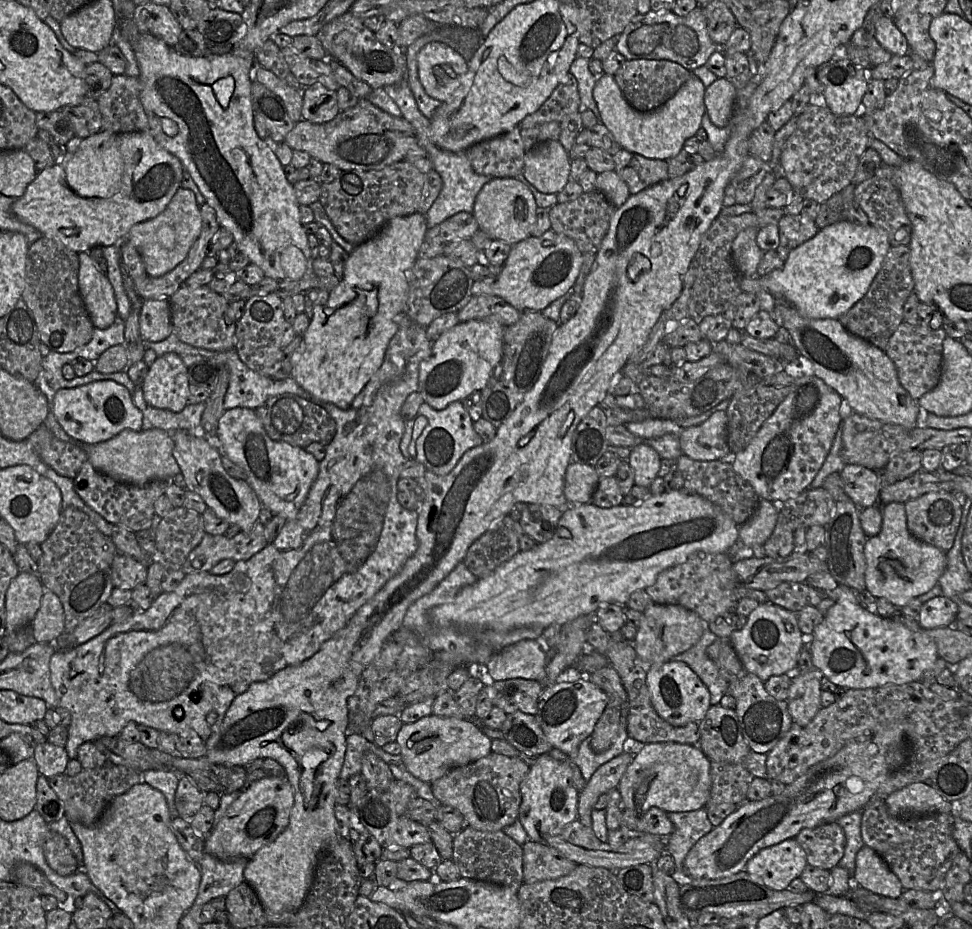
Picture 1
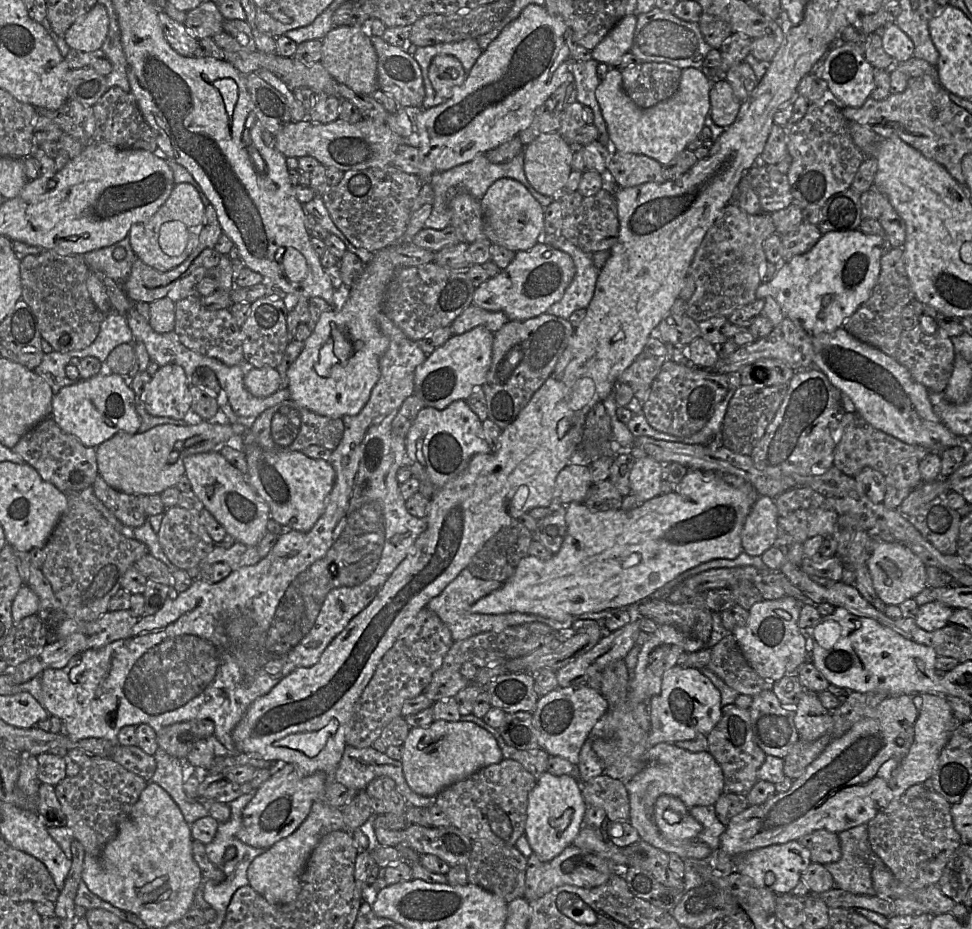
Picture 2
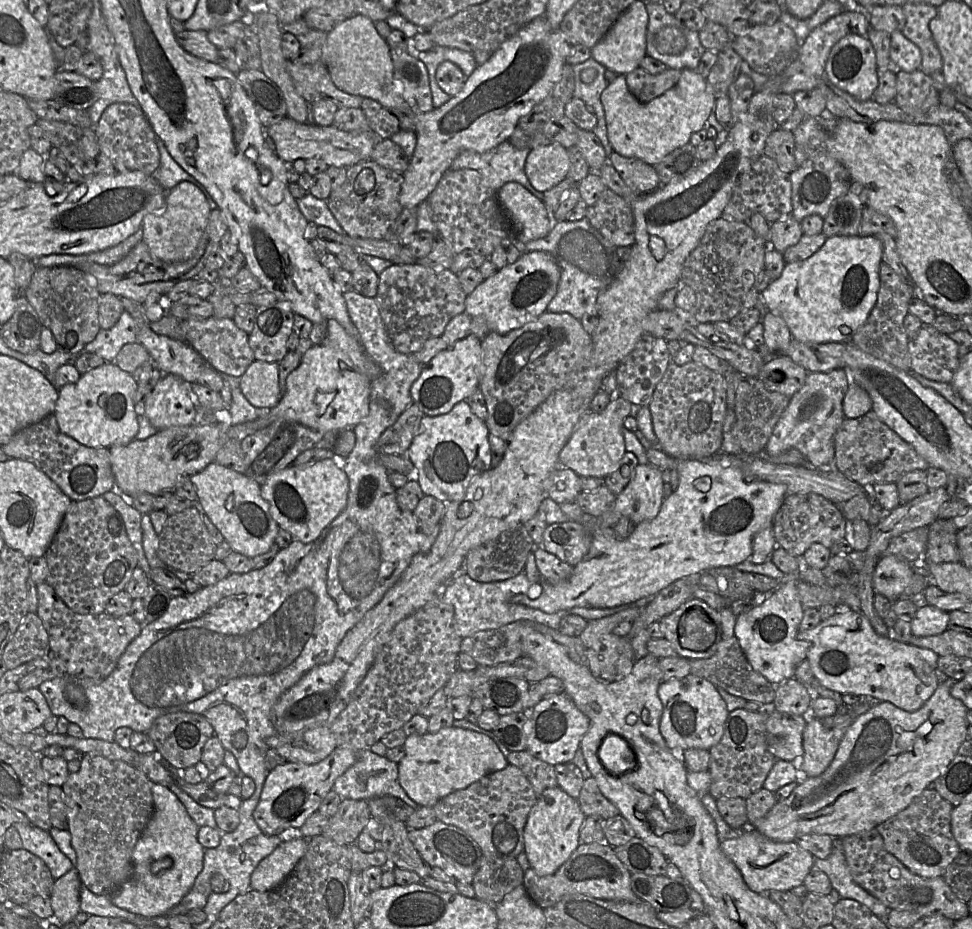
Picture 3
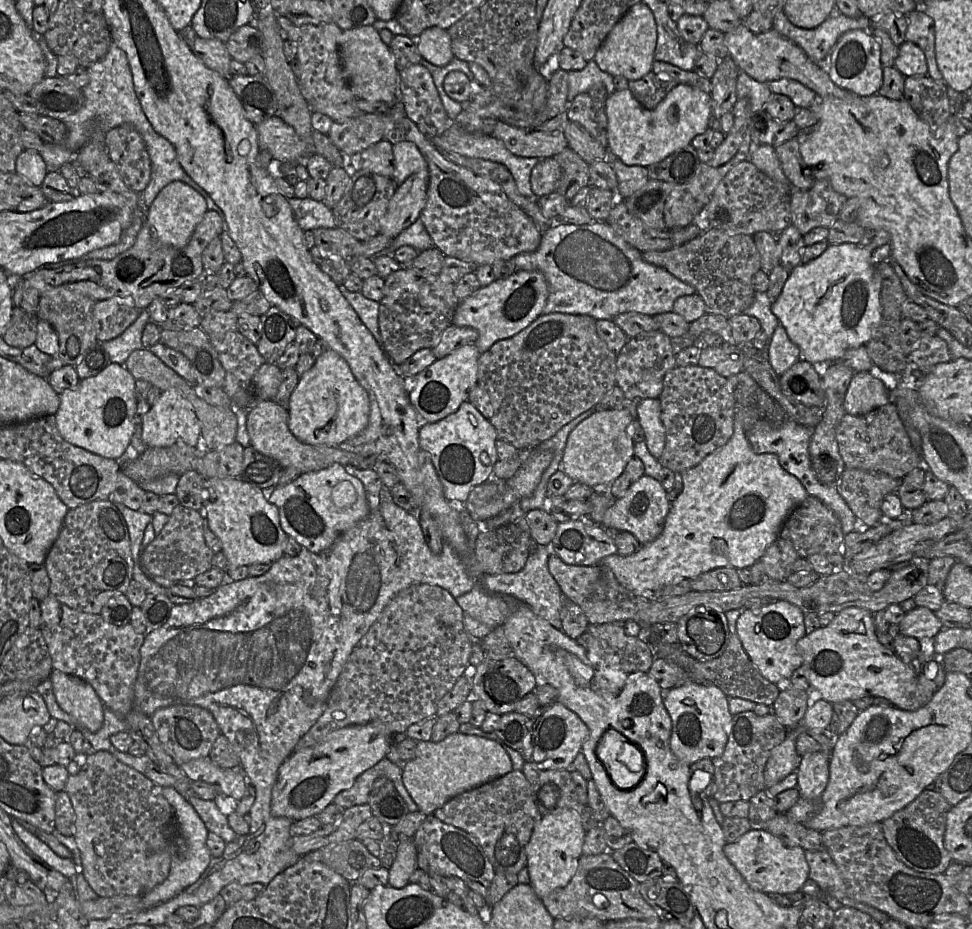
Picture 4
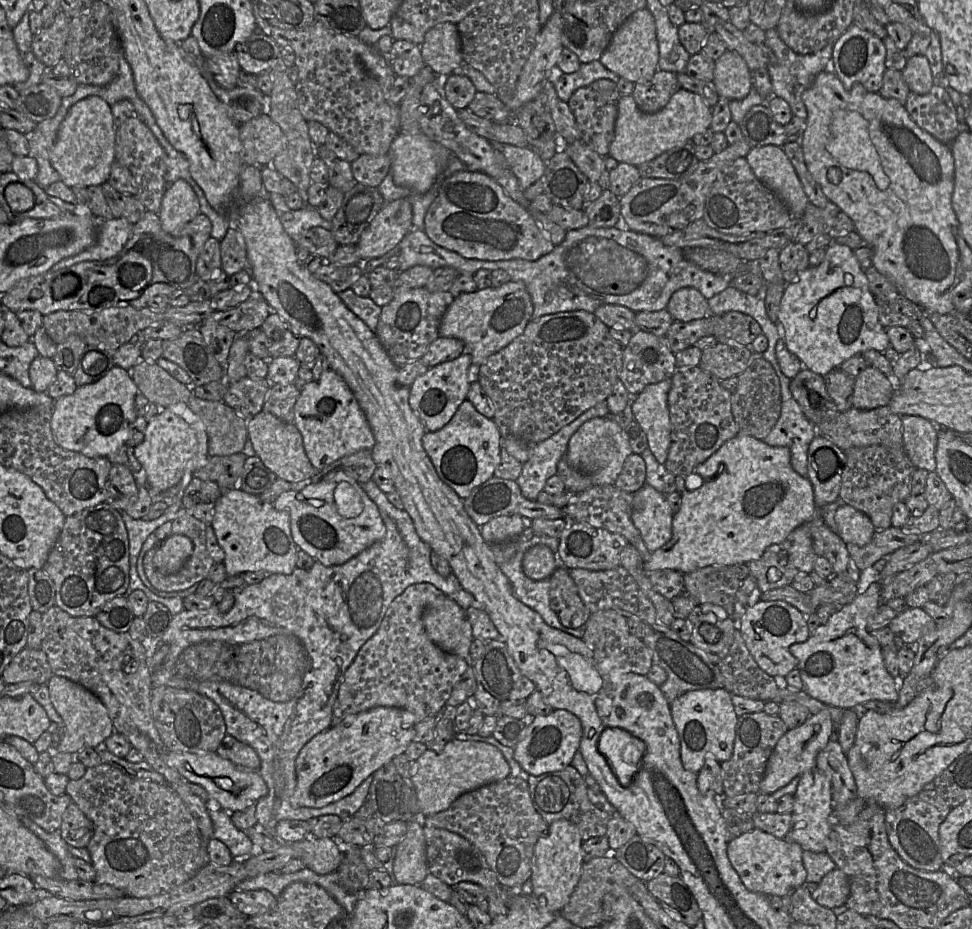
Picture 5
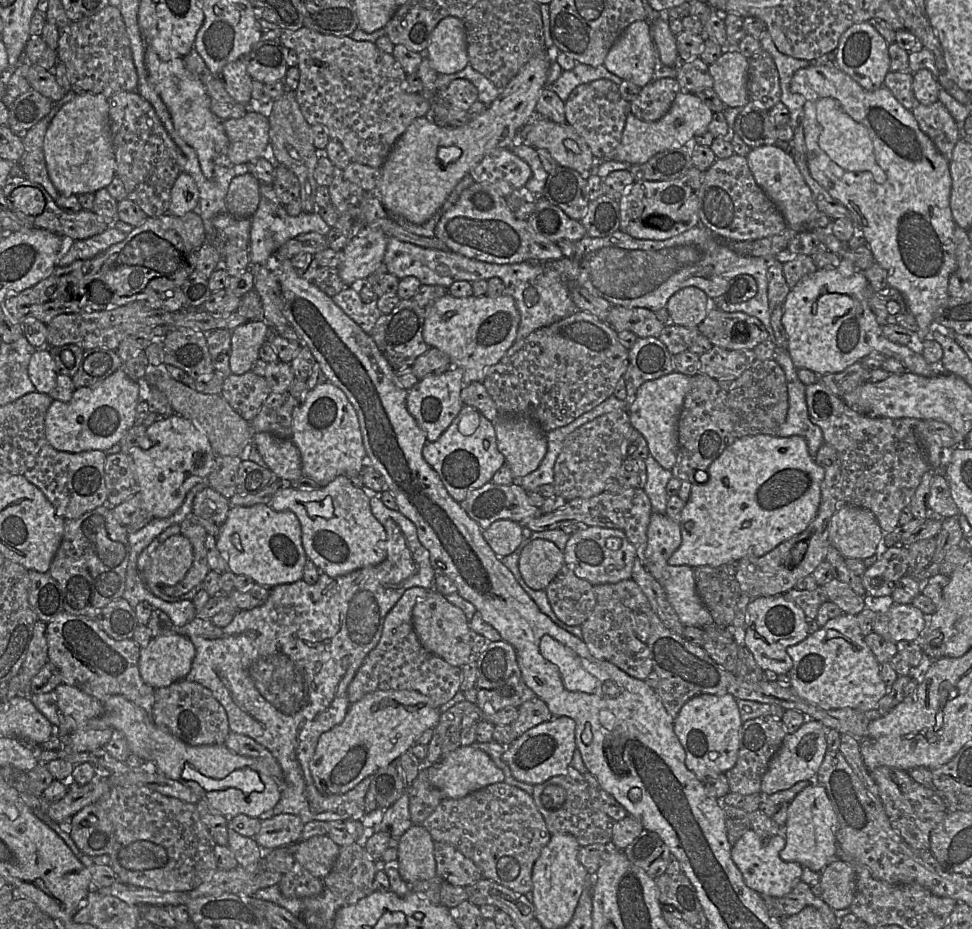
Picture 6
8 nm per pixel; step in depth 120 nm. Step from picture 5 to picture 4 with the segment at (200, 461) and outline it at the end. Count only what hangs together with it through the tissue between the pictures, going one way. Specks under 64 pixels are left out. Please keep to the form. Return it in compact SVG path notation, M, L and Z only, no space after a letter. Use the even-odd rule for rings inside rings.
M169 388L161 391L143 416L141 438L147 447L169 447L175 444L197 447L202 445L201 424L192 404L178 390Z

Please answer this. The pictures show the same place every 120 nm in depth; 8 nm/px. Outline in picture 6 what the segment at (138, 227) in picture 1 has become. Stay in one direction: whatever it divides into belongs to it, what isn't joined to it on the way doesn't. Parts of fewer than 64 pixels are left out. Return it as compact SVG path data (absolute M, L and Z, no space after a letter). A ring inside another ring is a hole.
M181 172L171 189L168 213L182 217L189 212L196 211L199 206L199 192L193 178Z

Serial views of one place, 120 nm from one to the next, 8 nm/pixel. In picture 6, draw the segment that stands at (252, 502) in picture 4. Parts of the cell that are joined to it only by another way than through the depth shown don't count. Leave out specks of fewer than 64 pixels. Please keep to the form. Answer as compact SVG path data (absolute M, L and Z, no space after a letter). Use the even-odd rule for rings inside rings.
M268 504L230 507L217 539L217 549L235 575L251 577L268 588L303 579L308 559L302 546L301 524L292 511L276 512Z

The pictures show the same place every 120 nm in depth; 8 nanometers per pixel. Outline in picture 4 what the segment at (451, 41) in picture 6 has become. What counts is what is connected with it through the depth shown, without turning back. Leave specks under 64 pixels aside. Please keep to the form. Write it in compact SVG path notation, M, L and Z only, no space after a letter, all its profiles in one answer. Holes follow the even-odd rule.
M431 27L424 30L418 38L411 38L415 41L419 53L422 58L427 60L433 65L436 66L446 66L454 58L454 54L451 49L451 38L447 30L439 27Z

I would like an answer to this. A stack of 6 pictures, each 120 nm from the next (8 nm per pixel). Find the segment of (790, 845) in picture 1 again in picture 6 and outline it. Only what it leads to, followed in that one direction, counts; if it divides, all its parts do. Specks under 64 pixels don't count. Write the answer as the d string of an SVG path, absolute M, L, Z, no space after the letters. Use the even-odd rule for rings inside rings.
M783 828L777 835L758 833L749 829L731 847L731 858L740 870L745 884L761 896L783 897L802 881L802 865L797 862L785 862L780 858L780 852L785 844Z

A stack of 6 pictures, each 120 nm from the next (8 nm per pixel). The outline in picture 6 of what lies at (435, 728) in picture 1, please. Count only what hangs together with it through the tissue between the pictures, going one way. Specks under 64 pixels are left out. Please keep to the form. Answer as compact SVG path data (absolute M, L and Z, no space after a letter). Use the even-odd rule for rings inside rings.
M459 746L456 750L443 756L437 763L428 767L430 782L450 799L460 799L494 783L504 782L505 776L490 756L481 749L469 746Z

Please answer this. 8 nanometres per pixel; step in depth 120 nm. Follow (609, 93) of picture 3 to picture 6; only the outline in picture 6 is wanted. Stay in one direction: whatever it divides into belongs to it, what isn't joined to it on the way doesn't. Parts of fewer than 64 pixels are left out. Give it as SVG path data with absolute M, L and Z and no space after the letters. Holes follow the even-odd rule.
M681 90L669 111L657 121L644 121L630 112L626 118L619 146L612 153L600 158L600 161L601 163L613 160L628 162L632 165L643 164L657 153L688 144L694 136L708 130L712 117L712 110L698 96Z

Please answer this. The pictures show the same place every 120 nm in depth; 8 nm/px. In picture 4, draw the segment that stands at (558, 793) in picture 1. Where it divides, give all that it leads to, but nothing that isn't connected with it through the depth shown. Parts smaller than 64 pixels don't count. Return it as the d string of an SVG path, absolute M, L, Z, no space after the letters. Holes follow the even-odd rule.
M569 808L543 815L535 825L526 846L526 855L531 886L540 899L558 888L565 887L571 881L583 855L586 831L580 815Z

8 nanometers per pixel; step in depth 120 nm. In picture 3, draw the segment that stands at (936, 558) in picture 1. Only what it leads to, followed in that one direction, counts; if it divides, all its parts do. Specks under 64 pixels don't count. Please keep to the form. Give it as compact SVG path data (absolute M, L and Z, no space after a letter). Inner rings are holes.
M895 555L882 556L873 574L875 594L881 594L895 602L910 585L913 575L913 564Z

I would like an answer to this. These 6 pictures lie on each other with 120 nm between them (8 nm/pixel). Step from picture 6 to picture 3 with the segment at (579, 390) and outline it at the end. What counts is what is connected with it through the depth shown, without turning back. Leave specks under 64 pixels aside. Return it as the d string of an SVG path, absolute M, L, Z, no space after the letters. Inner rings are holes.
M545 311L535 320L506 334L490 332L482 340L482 374L479 382L488 409L485 423L489 433L510 442L516 426L552 393L571 388L579 382L580 374L589 366L593 349L591 334L585 331L580 320L565 312Z

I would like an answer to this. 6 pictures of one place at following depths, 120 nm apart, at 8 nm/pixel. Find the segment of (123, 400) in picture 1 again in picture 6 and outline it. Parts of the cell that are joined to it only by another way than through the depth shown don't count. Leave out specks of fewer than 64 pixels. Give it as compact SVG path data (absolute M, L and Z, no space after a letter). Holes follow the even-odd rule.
M124 369L116 370L99 383L76 388L69 401L53 400L45 417L46 438L58 451L106 451L134 425L136 408L142 398L143 381L130 379Z

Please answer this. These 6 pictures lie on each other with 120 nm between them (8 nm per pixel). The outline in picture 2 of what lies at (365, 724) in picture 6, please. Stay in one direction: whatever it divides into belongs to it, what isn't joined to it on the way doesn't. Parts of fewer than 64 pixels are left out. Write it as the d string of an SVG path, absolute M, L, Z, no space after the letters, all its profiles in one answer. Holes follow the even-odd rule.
M286 763L255 790L253 798L244 807L241 817L241 827L237 833L238 839L247 845L267 849L277 841L290 835L305 820L313 802L318 796L325 794L326 777L323 771L317 771L311 775L304 776L296 765Z

